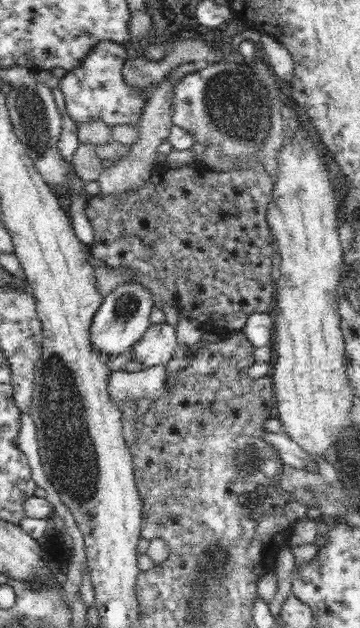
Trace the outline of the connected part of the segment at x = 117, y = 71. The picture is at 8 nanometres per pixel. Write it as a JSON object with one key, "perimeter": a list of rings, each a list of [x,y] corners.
{"perimeter":[[[100,40],[83,57],[78,68],[70,70],[59,82],[64,93],[68,115],[78,126],[87,124],[92,119],[102,120],[108,126],[140,124],[146,107],[146,92],[132,90],[126,84],[123,70],[134,45],[119,44],[110,40]]]}

